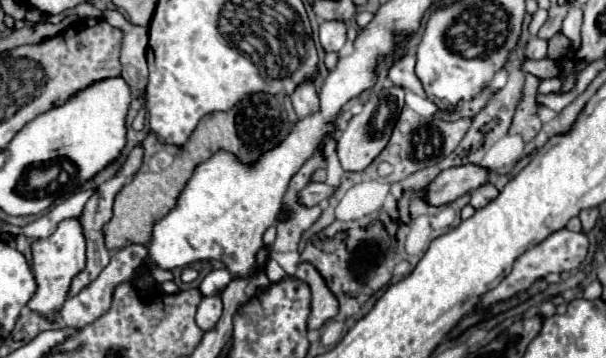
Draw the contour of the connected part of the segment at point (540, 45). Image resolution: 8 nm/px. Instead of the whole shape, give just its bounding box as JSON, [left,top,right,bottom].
[525,39,547,59]

